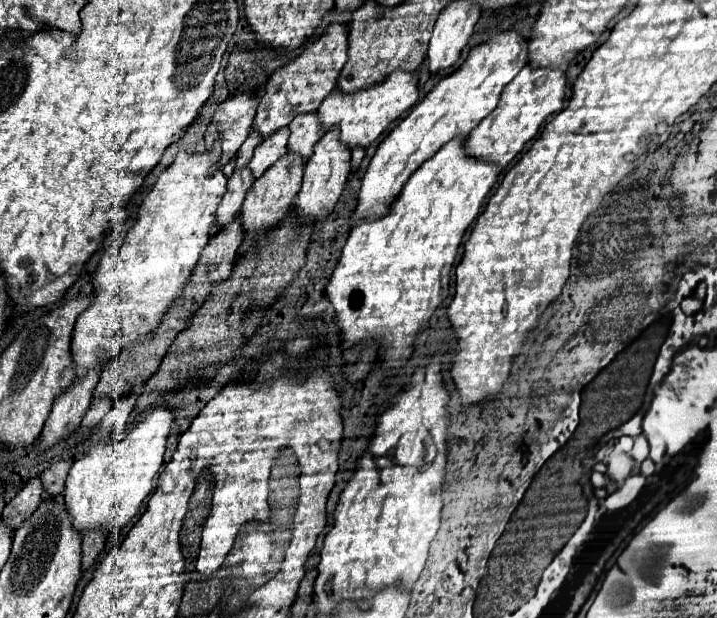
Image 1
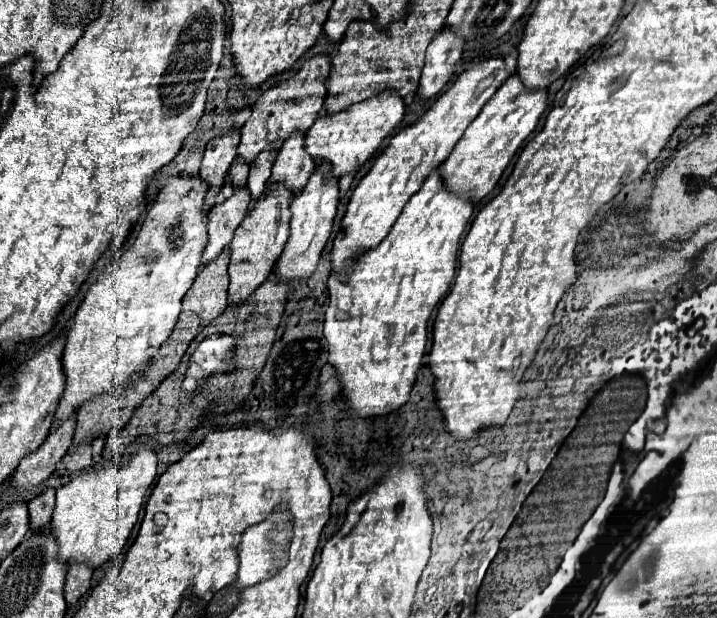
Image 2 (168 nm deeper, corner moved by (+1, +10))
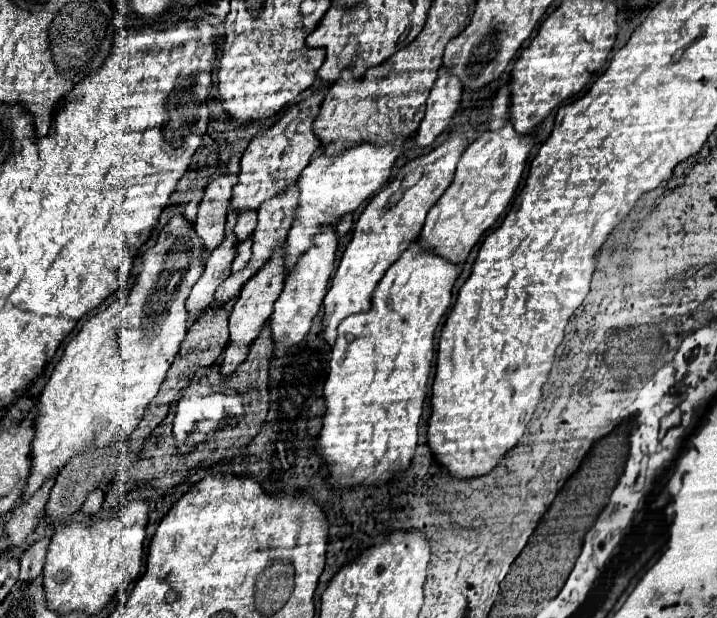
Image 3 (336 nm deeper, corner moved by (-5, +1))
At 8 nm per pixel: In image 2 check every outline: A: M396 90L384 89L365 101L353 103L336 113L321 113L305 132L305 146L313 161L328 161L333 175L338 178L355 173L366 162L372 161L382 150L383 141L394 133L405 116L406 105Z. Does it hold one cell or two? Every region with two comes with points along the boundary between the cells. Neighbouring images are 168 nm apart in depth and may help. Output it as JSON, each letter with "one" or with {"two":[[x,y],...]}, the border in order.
{"A":"one"}

